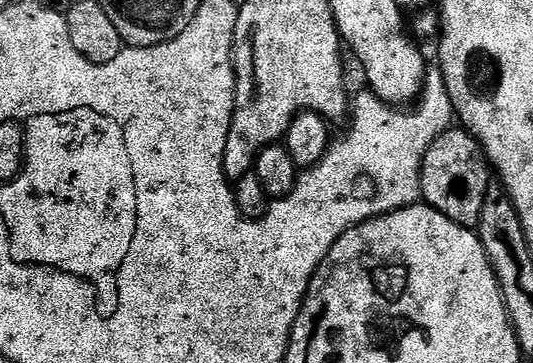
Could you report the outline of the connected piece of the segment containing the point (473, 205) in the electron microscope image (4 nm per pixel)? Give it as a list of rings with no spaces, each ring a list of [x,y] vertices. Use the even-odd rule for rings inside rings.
[[[452,126],[446,132],[442,132],[429,146],[421,170],[421,186],[423,187],[421,196],[427,207],[436,208],[438,212],[445,214],[445,218],[457,222],[462,228],[478,229],[481,210],[485,206],[485,194],[491,183],[493,183],[493,172],[488,165],[487,156],[483,153],[483,147],[466,128]]]

